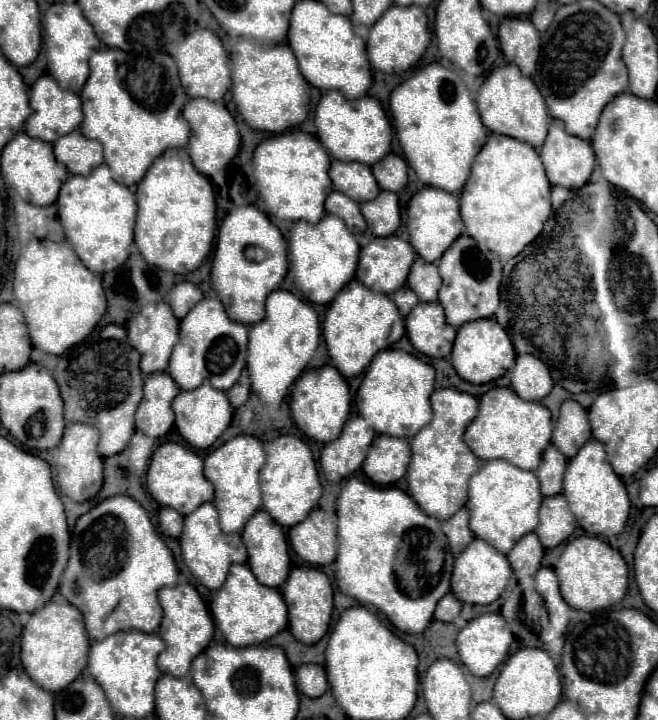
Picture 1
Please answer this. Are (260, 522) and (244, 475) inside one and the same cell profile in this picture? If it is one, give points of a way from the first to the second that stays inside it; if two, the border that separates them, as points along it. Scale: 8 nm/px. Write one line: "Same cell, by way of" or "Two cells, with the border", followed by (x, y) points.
Two cells, with the border (241, 533), (243, 527), (246, 525), (246, 522), (248, 522), (248, 520), (259, 509), (262, 508)

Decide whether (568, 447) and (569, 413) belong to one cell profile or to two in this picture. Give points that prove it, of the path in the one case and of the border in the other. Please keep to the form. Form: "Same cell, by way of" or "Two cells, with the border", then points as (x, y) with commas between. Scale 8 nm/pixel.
Same cell, by way of (574, 431)

